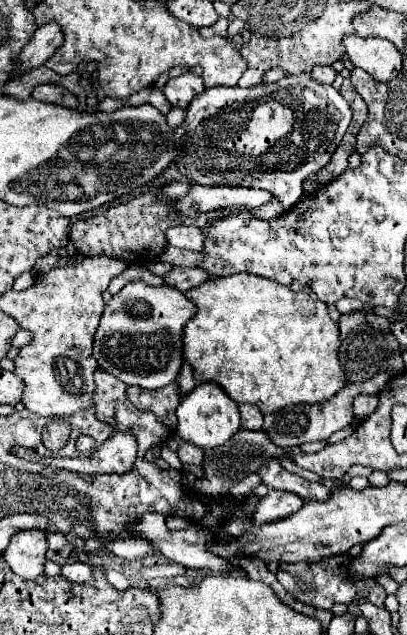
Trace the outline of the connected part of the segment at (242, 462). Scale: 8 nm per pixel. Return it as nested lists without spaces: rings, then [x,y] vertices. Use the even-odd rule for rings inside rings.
[[[240,429],[230,441],[226,441],[226,445],[220,445],[218,449],[212,449],[212,451],[204,451],[204,457],[206,457],[206,461],[202,461],[204,477],[200,477],[200,479],[196,477],[194,489],[196,489],[198,493],[212,495],[212,497],[228,495],[230,489],[232,489],[236,483],[240,483],[246,475],[256,473],[266,459],[270,459],[270,457],[280,457],[280,455],[282,455],[282,449],[278,449],[278,447],[264,435],[264,431],[246,431],[246,429]]]

